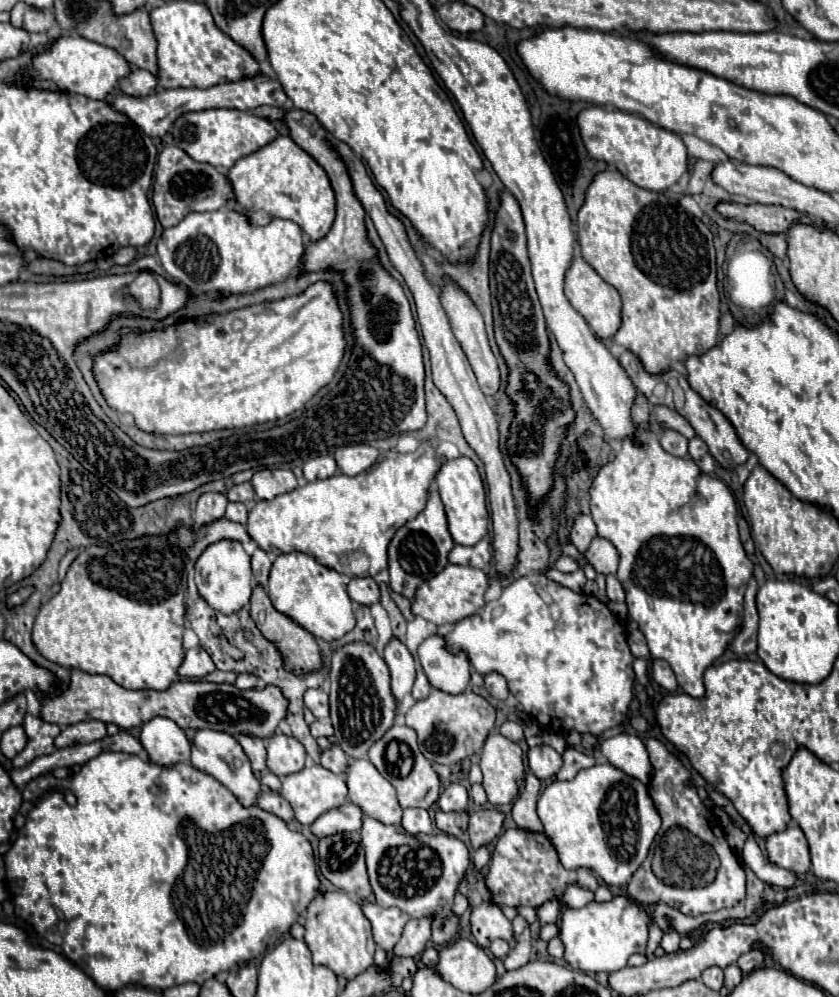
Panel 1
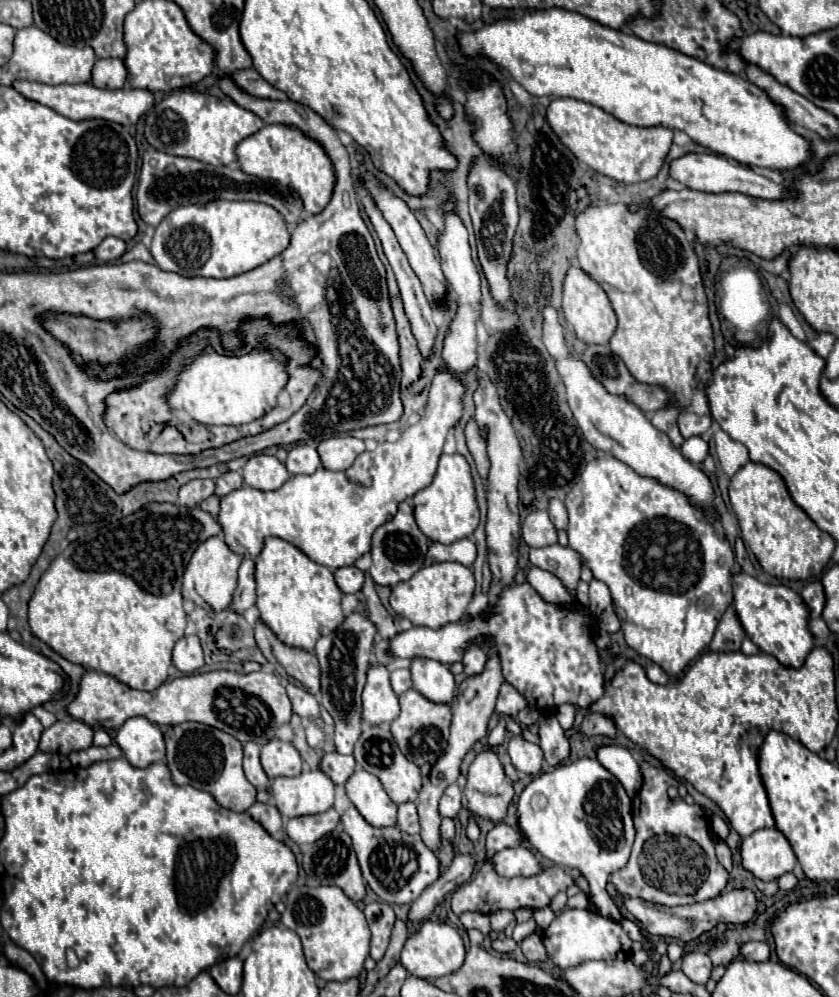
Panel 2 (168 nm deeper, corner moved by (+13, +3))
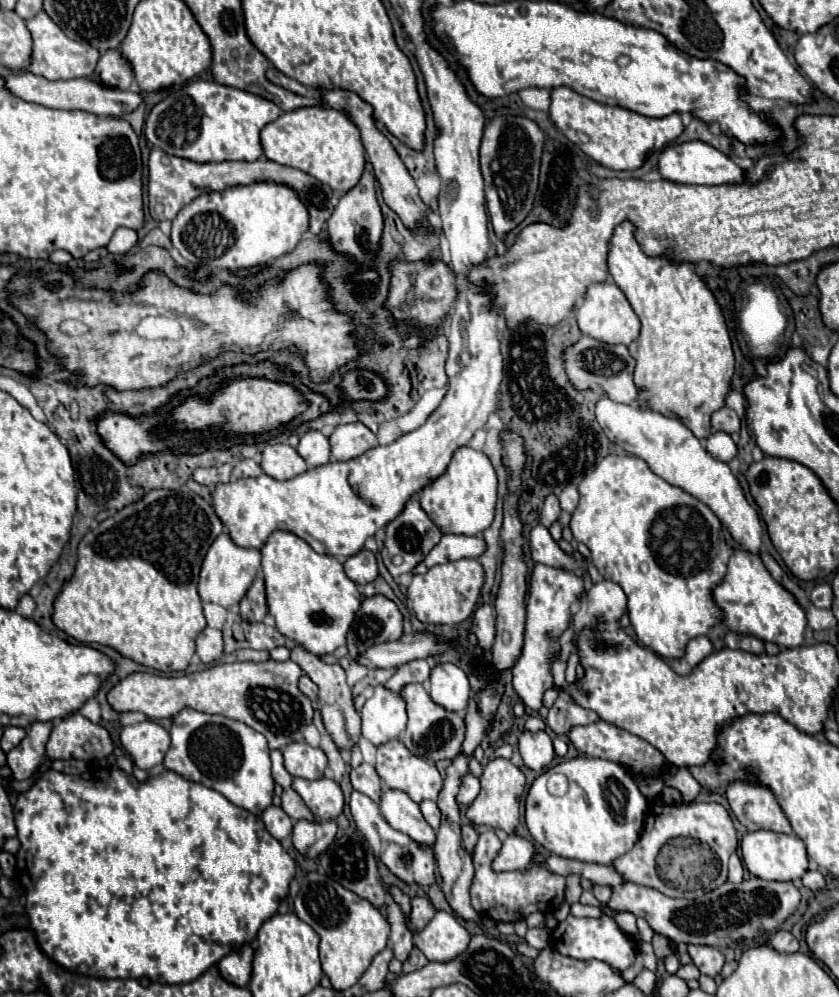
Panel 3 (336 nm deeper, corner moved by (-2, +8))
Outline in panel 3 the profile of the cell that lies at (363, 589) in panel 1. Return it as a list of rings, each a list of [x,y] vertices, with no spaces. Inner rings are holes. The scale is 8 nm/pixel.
[[[361,549],[359,553],[347,557],[343,567],[345,567],[347,577],[357,585],[367,585],[379,575],[375,553],[369,549]]]

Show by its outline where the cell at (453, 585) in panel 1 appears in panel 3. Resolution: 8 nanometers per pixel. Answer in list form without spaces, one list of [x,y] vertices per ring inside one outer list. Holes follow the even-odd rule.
[[[459,559],[443,565],[431,567],[423,575],[413,575],[411,585],[407,587],[407,595],[411,599],[411,609],[415,611],[421,623],[433,625],[455,625],[471,617],[475,611],[477,599],[483,587],[483,567],[477,559]]]

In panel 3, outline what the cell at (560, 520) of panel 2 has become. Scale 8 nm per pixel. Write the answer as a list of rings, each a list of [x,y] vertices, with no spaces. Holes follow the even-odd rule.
[[[567,485],[561,495],[559,495],[559,501],[561,501],[561,509],[567,511],[567,513],[573,513],[575,511],[575,505],[579,503],[579,491],[575,485]]]

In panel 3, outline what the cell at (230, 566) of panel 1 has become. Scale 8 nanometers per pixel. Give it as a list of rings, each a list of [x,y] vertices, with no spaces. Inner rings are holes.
[[[221,533],[213,541],[213,545],[209,547],[209,551],[203,559],[203,565],[201,565],[201,577],[199,577],[201,601],[219,603],[227,609],[233,609],[245,597],[245,593],[251,587],[259,567],[261,567],[261,551],[259,549],[243,549],[243,547],[235,545],[227,537],[227,533]]]

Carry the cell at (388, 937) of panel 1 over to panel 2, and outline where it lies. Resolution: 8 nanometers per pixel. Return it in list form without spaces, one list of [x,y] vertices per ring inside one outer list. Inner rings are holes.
[[[372,902],[372,904],[368,904],[364,908],[364,916],[366,916],[368,926],[370,926],[370,932],[372,932],[370,956],[378,962],[384,956],[384,950],[386,950],[388,940],[390,940],[392,926],[396,922],[394,910],[386,902]]]

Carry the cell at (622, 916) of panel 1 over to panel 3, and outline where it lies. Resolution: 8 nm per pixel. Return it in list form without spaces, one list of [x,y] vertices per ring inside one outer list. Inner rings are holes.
[[[569,915],[565,921],[561,921],[553,929],[551,945],[561,955],[567,955],[567,957],[573,957],[573,959],[581,959],[581,961],[597,959],[597,961],[607,963],[609,967],[613,967],[619,973],[625,971],[627,967],[631,967],[635,957],[637,957],[635,941],[631,941],[631,937],[627,937],[627,933],[623,933],[623,929],[619,929],[615,919],[609,917],[609,915],[605,915],[601,919],[579,919],[579,917]]]

